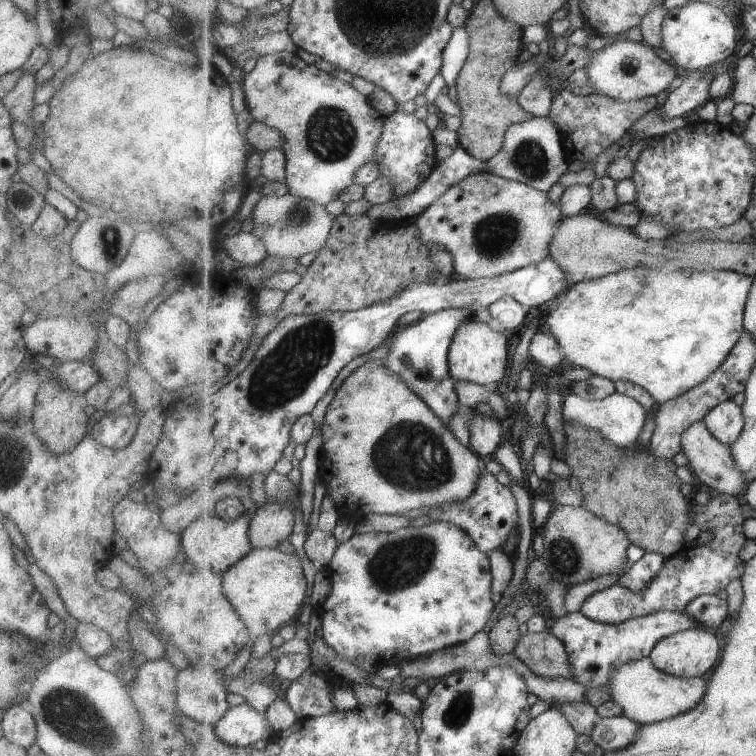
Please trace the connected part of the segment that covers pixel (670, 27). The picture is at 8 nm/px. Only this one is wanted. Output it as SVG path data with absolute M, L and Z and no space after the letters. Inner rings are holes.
M692 1L684 8L669 10L663 30L663 48L672 56L674 66L687 75L728 60L741 45L740 31L734 20L722 8L704 1Z

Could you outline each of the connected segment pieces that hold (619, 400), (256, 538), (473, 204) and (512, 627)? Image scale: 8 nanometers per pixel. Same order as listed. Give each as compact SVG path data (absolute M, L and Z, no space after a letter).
M619 391L606 399L584 398L573 393L566 398L563 407L563 419L566 423L576 422L586 428L600 430L608 442L614 442L616 446L626 450L634 450L634 446L638 446L640 433L644 430L649 415L649 411L636 398Z
M268 502L259 507L251 521L250 534L254 549L278 548L279 544L290 539L290 536L294 534L294 528L296 528L296 520L298 520L294 510L290 507L282 502Z
M480 172L450 188L413 221L426 244L444 246L452 252L458 277L492 278L538 264L552 255L554 236L565 218L554 201L548 192L530 184Z
M514 614L503 616L496 622L491 632L491 644L492 650L498 658L516 653L516 648L520 646L523 638L520 626L520 622Z

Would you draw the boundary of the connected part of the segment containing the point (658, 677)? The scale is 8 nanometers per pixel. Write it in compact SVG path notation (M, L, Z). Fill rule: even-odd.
M651 657L628 662L614 670L614 678L610 678L612 700L624 708L624 716L646 725L666 721L674 716L693 710L704 698L708 690L706 678L685 678L675 676L661 670Z

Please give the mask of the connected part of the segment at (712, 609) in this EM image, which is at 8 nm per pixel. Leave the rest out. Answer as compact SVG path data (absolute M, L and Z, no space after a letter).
M701 595L688 604L686 612L702 626L719 633L723 632L731 618L729 600L718 595Z

